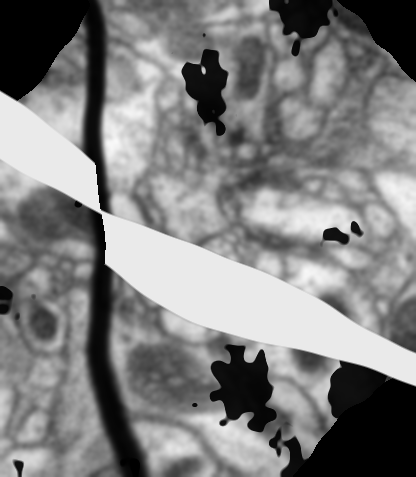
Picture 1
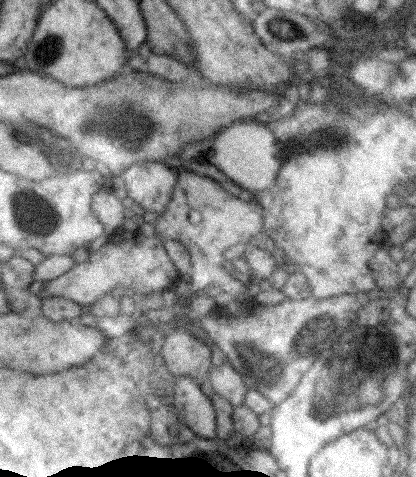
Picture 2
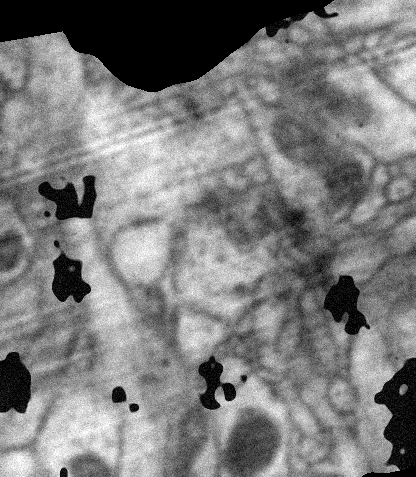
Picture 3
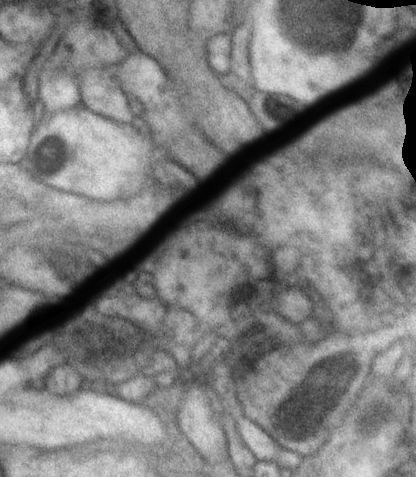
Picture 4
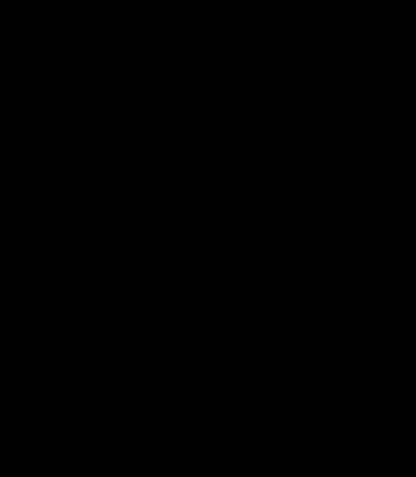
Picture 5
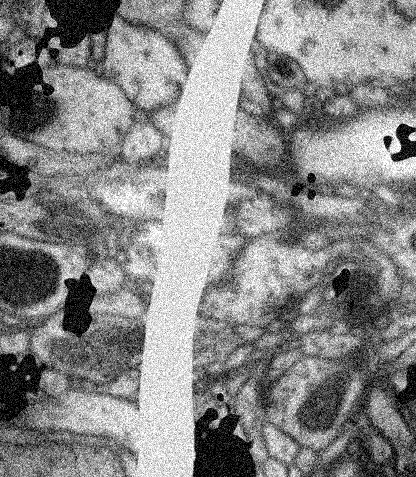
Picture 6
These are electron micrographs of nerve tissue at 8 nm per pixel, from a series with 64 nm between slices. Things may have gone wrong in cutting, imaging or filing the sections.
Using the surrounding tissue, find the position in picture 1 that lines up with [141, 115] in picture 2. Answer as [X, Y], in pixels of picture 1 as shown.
[144, 370]

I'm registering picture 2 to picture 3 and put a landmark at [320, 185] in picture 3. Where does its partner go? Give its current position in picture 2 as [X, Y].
[267, 345]

